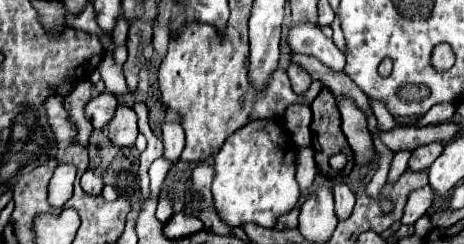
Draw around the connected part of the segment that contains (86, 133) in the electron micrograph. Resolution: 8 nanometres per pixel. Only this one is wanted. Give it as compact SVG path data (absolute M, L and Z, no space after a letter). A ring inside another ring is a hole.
M81 80L75 84L75 88L71 90L71 94L65 96L65 106L71 114L71 120L77 124L77 130L79 130L79 142L87 144L91 132L93 132L93 126L87 122L87 116L85 116L85 106L87 102L93 98L93 84L91 80Z

